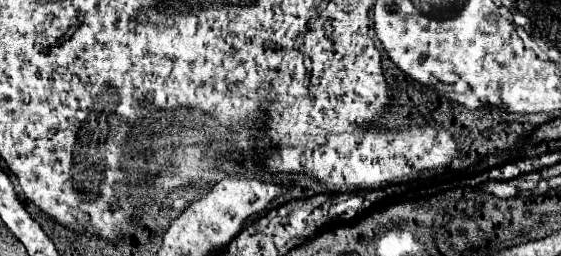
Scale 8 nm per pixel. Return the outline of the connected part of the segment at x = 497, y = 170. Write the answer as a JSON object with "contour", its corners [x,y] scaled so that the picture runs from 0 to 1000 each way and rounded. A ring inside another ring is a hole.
{"contour":[[[927,621],[927,629],[902,629],[902,637],[891,637],[888,652],[877,652],[866,691],[870,699],[884,699],[884,707],[906,707],[906,699],[916,699],[923,684],[934,676],[934,660],[948,660],[948,621]]]}

